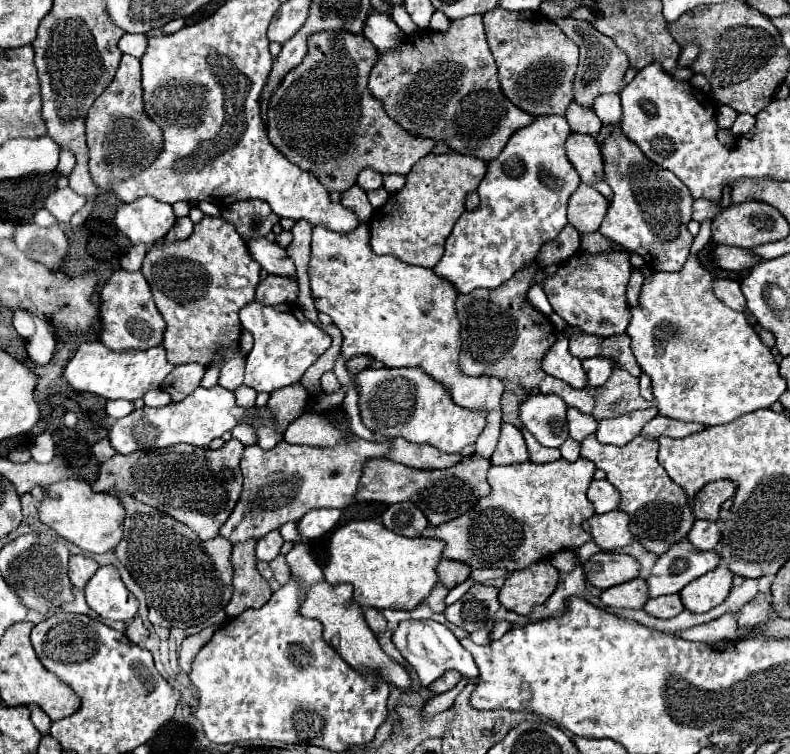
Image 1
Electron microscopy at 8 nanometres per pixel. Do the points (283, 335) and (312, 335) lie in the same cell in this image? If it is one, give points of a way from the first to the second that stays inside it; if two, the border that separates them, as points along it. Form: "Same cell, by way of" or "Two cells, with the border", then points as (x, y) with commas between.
Same cell, by way of (297, 335)

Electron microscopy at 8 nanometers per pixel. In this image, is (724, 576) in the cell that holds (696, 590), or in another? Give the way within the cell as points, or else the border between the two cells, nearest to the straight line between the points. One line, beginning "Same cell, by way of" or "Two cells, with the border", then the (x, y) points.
Same cell, by way of (713, 590)

